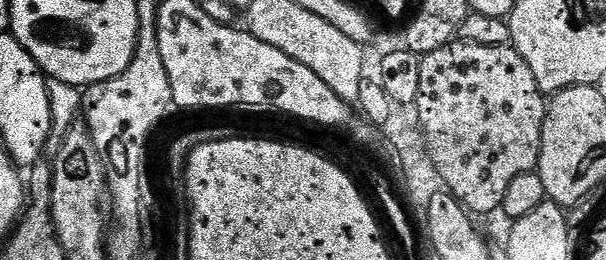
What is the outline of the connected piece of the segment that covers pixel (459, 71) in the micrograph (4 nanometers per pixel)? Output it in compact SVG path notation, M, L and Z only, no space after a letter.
M453 41L436 52L421 56L417 97L419 125L425 142L425 156L446 182L446 190L462 203L471 216L490 215L501 208L512 181L520 173L537 168L548 106L528 61L513 45L480 45Z

